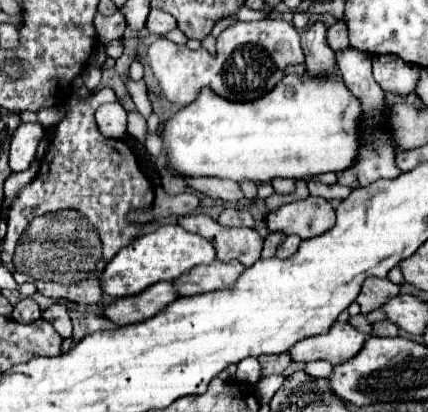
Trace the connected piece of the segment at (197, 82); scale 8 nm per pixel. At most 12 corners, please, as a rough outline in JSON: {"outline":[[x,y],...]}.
{"outline":[[282,18],[236,22],[216,52],[168,38],[146,60],[168,102],[204,86],[238,102],[270,92],[304,62]]}

